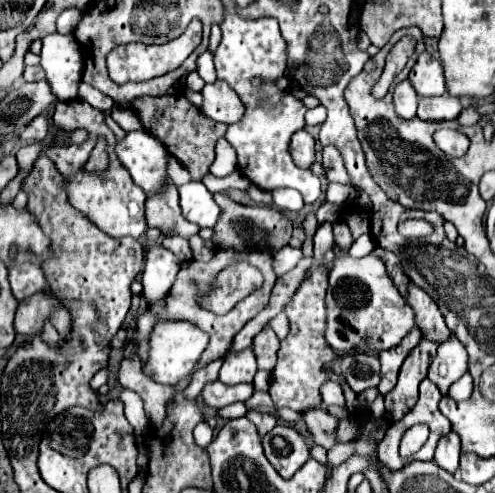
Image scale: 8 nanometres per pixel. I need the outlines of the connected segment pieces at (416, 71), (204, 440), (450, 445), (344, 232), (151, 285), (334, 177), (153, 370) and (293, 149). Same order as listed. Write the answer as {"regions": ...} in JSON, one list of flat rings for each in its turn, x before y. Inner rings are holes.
{"regions":[[[422,53,412,67,408,75,412,87,420,97,428,95,444,95,446,93,446,81,444,81,444,71,442,63,438,59,432,59,430,53]],[[200,421,200,423,196,425,196,429,194,429,194,441,196,441,196,445,200,445,202,449,212,441,212,429,210,429,208,423]],[[450,431,448,435,444,435,438,441,434,461,442,469,446,469,448,473,454,473,458,469,458,463,460,463,460,437,454,431]],[[340,219,340,221,336,221,334,223,334,239,336,239,336,245,340,247,340,249,350,249,350,245,352,245,352,235,350,235,350,229,348,229,348,225]],[[160,245,150,247,148,257,146,257,146,267,142,273,142,285,144,285,142,295,148,301,148,305,156,301,164,301,172,283,176,281,180,263,182,261,172,251]],[[326,147,322,151,324,155,324,171,326,171,326,177,328,181,338,181,338,183,346,183,346,169,344,169,344,163,342,163,342,157,340,153,334,149,334,147]],[[160,319,148,341,148,363,144,363,144,371,156,383,178,385,184,377,194,373,194,367,200,361,200,355,206,349,206,345,208,333,200,331,198,327,192,327,192,323]],[[302,129,302,131,296,131,292,135,292,141,290,141,290,155,294,159,294,163,300,167,300,169,308,169,312,163,314,163,314,137]]]}

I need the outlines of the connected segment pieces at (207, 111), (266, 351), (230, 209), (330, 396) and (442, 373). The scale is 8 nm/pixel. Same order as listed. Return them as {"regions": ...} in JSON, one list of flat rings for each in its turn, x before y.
{"regions":[[[224,81,204,85,202,97,204,97,204,105,200,107,200,111,214,121,230,125,240,121,244,115,244,105,240,103,240,97]],[[266,325,256,337,254,337,254,353,258,359,258,369,268,369,272,371,272,367,276,365,276,353,280,347,280,339,276,337,276,333]],[[216,193,214,201,218,203,218,207,222,209,220,219,214,227,214,245,218,249,234,249,238,253,244,251,268,251,268,253,276,253,282,247,288,245,290,235,292,235,292,221,286,219,280,211,270,209,270,207,248,207,248,205,240,205,236,201,232,201,228,195,224,193]],[[328,381,328,383,324,383,324,387,320,387,320,395,322,395,322,399,326,399,324,403,326,405,344,405,344,395,342,395,342,387,338,385,338,383,332,383,332,381]],[[452,335,448,341,440,343,438,355,430,365,428,379,438,385,442,395,448,395,452,383,456,383,468,371,468,353,464,345]]]}

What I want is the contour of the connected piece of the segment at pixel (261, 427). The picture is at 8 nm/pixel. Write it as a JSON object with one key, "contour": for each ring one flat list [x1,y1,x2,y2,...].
{"contour":[[248,411,246,417,256,425,256,429,258,429,260,435,266,435,266,433,272,431,272,429,276,427,276,423,278,423,276,415,266,413,266,411,264,411,264,413,262,413,262,411]]}

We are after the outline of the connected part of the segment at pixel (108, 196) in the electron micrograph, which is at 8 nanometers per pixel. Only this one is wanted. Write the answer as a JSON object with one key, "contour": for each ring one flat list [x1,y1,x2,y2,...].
{"contour":[[116,137,112,141,108,139,110,167,108,167,108,171,104,175,84,173,84,161,88,161,90,151,92,151,92,145,88,145,88,143,46,149,46,155,48,155,48,159,52,159,52,163,56,165,56,169,60,171,60,175,64,175,64,191,66,191,72,207,76,207,98,229,102,229,104,233,108,233,112,237,130,235,130,237,138,239,148,229,146,219,144,219,146,193,132,181,128,169,122,167,122,163,120,163,114,147,116,147]]}

